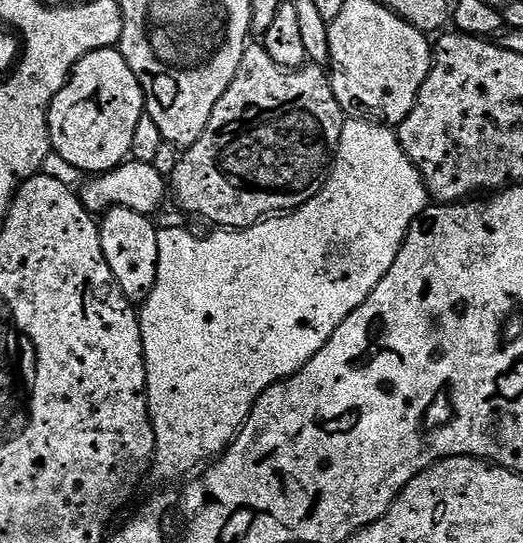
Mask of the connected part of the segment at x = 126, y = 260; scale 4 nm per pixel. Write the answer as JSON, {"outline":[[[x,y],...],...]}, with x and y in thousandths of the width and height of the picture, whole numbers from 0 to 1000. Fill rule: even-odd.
{"outline":[[[210,385],[197,394],[189,418],[203,484],[210,484],[233,543],[254,562],[273,564],[302,514],[302,422],[293,401],[247,385]]]}

